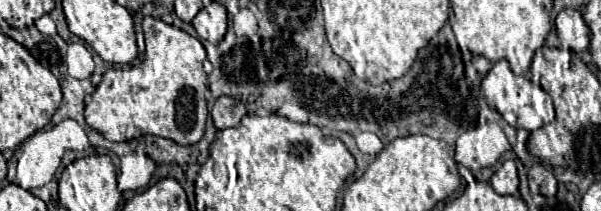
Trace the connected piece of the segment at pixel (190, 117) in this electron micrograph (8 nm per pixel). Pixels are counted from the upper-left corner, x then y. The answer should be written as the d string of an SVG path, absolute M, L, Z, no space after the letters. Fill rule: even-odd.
M145 16L143 32L145 32L147 46L147 54L143 62L137 68L129 68L129 70L115 70L115 68L107 70L103 74L101 84L93 92L91 102L85 106L85 120L91 128L101 132L111 142L127 142L145 134L153 134L153 136L169 138L181 146L195 144L201 140L207 120L207 104L205 104L207 74L203 72L205 48L197 38L153 16Z

